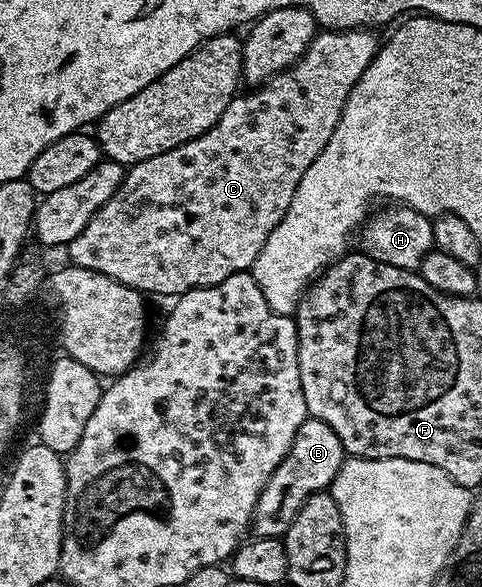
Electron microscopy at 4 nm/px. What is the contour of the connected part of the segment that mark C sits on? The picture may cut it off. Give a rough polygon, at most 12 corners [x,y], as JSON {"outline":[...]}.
{"outline":[[320,31],[124,171],[70,263],[168,298],[248,271],[379,53]]}

